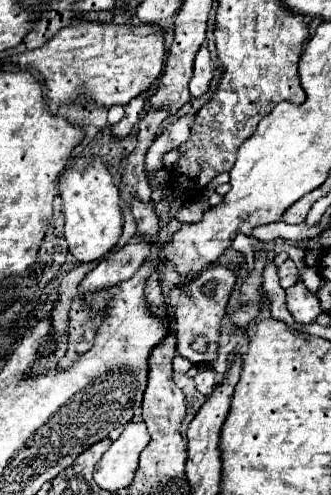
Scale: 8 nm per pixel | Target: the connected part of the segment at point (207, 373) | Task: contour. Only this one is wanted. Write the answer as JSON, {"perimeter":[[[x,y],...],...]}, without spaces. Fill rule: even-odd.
{"perimeter":[[[213,369],[199,371],[193,379],[195,379],[195,385],[197,385],[199,393],[203,393],[203,395],[209,395],[209,393],[211,393],[211,389],[213,389],[213,385],[217,383],[217,375],[215,375],[215,371],[213,371]]]}

